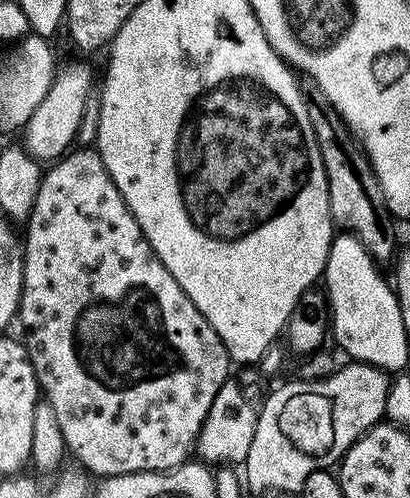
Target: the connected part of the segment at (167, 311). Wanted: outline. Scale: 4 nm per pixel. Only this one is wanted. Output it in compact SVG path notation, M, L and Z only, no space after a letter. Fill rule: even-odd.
M77 147L68 155L52 162L44 170L41 186L39 187L39 195L35 195L35 207L31 211L27 224L24 226L25 237L23 233L23 283L21 284L21 308L19 310L19 325L25 328L24 344L29 351L29 360L33 362L33 370L37 376L37 384L40 392L43 394L44 400L51 403L51 407L55 411L55 420L59 423L59 431L63 431L63 439L65 447L70 458L74 457L76 464L80 466L86 474L94 475L98 473L98 478L118 477L119 475L127 475L128 473L163 473L171 469L176 469L179 465L184 465L190 460L191 454L194 452L197 444L197 436L203 427L203 423L207 419L207 411L211 407L211 403L215 399L215 395L219 391L219 387L223 387L223 383L230 376L229 368L231 362L229 360L229 352L225 350L225 344L219 339L219 335L211 327L211 323L207 323L207 319L203 319L203 315L195 307L195 303L191 303L191 299L179 287L179 283L175 283L175 279L171 275L171 271L167 271L167 267L163 267L163 263L155 255L155 251L151 247L151 243L143 235L143 231L139 227L139 223L135 219L135 215L127 207L127 203L123 199L123 195L119 191L119 187L115 187L115 183L111 179L111 175L107 171L107 167L103 163L101 156L97 154L96 148L93 147Z

